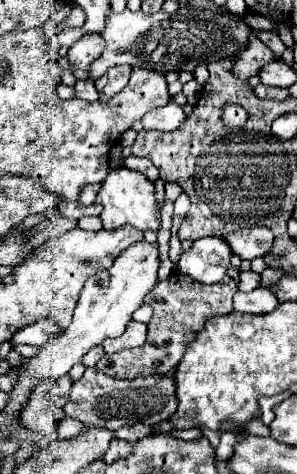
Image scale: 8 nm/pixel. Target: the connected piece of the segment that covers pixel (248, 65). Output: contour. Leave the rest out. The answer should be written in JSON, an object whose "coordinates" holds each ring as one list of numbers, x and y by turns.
{"coordinates":[[253,31,249,37,249,47,237,57,233,65,233,73,241,79,247,79,257,75,257,71,271,61,279,61,279,57,257,37,257,31]]}

